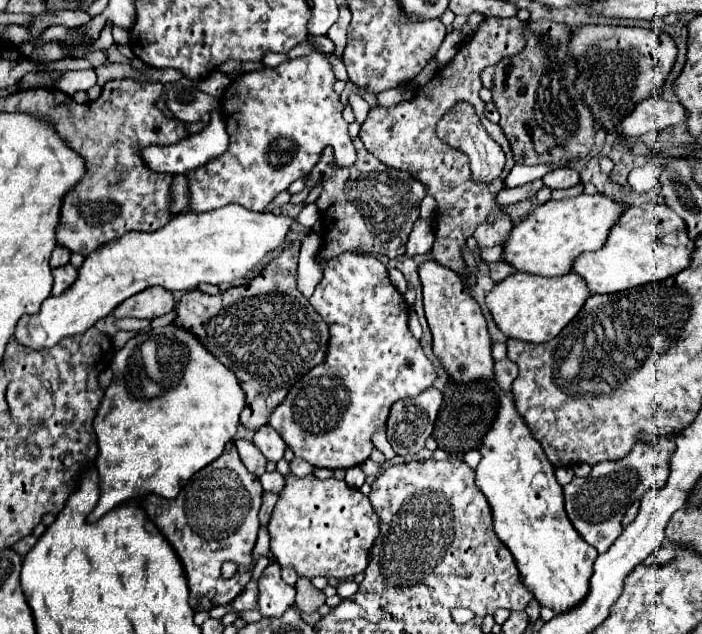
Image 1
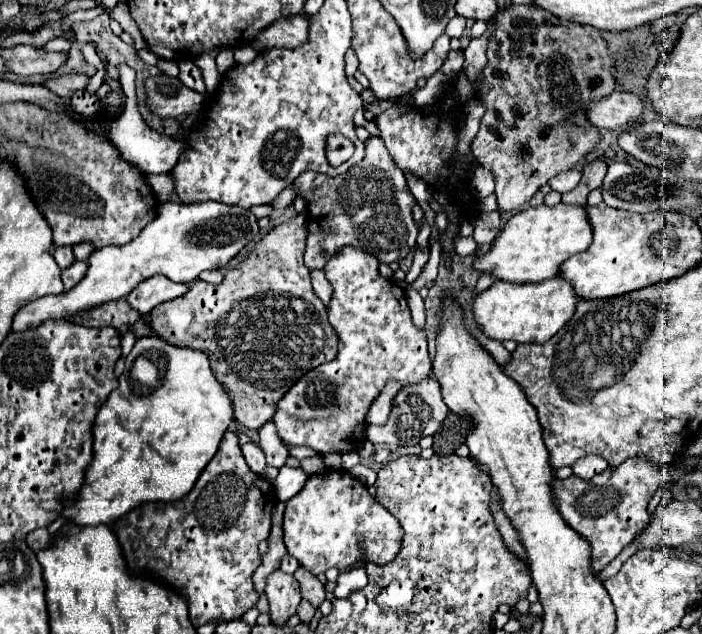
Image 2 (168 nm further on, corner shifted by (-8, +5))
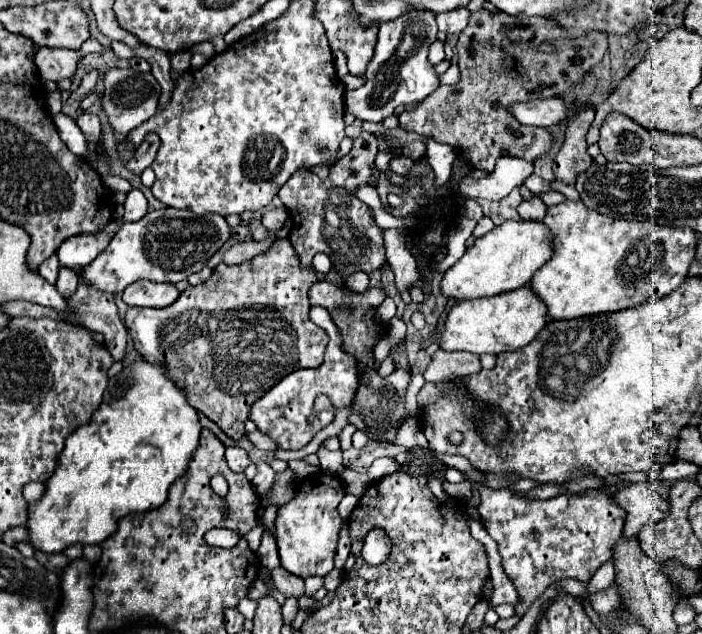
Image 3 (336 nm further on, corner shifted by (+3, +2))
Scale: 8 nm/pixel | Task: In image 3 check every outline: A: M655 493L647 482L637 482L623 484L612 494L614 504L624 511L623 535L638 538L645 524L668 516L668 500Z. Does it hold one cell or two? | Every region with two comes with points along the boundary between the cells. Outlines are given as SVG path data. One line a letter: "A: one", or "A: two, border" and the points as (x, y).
A: one

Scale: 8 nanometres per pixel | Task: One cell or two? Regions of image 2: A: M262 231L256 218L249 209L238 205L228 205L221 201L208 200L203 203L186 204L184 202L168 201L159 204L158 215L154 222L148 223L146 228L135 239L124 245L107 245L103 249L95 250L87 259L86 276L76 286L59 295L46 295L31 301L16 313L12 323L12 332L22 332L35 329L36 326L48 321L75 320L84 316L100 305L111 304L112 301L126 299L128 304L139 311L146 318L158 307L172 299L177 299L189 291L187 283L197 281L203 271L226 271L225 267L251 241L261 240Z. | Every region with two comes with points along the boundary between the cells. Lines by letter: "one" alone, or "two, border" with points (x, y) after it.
A: two, border (185, 284), (172, 280), (164, 274), (157, 273), (142, 280), (125, 298)

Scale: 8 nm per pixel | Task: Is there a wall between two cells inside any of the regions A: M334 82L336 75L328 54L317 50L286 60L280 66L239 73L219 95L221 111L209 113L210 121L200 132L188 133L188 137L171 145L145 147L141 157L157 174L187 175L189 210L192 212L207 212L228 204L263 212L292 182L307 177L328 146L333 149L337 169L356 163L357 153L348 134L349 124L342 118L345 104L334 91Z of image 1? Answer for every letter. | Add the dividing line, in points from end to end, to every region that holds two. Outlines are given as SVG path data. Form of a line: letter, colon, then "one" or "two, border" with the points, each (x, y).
A: two, border (221, 111), (220, 114), (228, 137), (227, 148), (218, 156), (213, 157), (186, 174)

